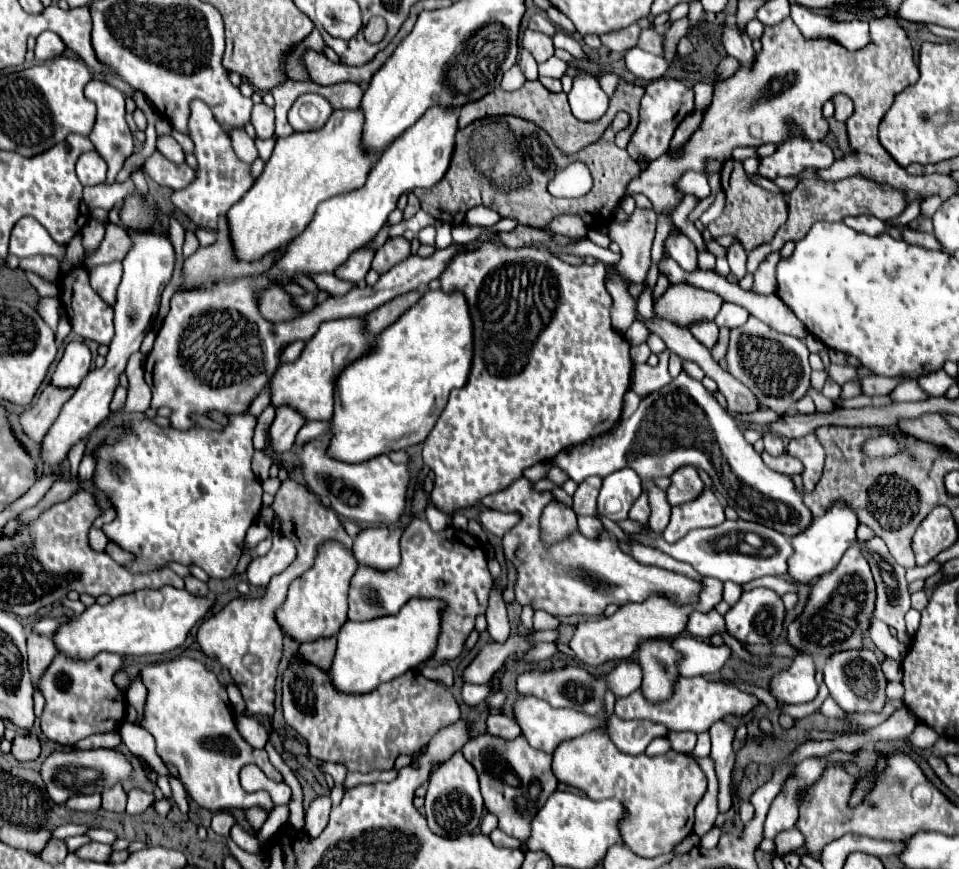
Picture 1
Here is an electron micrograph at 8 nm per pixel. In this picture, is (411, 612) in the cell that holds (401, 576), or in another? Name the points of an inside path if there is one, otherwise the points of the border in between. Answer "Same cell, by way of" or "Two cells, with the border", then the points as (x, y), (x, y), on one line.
Two cells, with the border (373, 620), (373, 618), (397, 614), (409, 600), (415, 598), (442, 600), (444, 610), (442, 611), (440, 635), (438, 635), (437, 643)

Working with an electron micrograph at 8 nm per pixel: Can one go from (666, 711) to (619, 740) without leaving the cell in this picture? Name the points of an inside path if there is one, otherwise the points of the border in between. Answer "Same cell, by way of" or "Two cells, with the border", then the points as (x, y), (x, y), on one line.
Two cells, with the border (613, 712), (621, 720), (650, 720), (651, 722), (665, 725), (672, 731)

